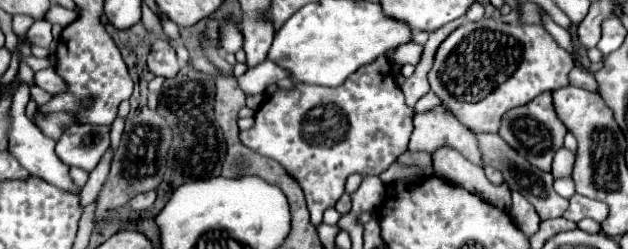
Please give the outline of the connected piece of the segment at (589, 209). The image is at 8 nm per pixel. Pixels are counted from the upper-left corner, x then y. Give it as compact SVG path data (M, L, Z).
M578 193L570 199L570 207L564 213L564 217L574 221L574 223L584 219L584 217L592 217L596 221L604 221L606 215L608 215L608 205L604 205L600 201L594 201L594 199L588 199L588 197L582 197Z

